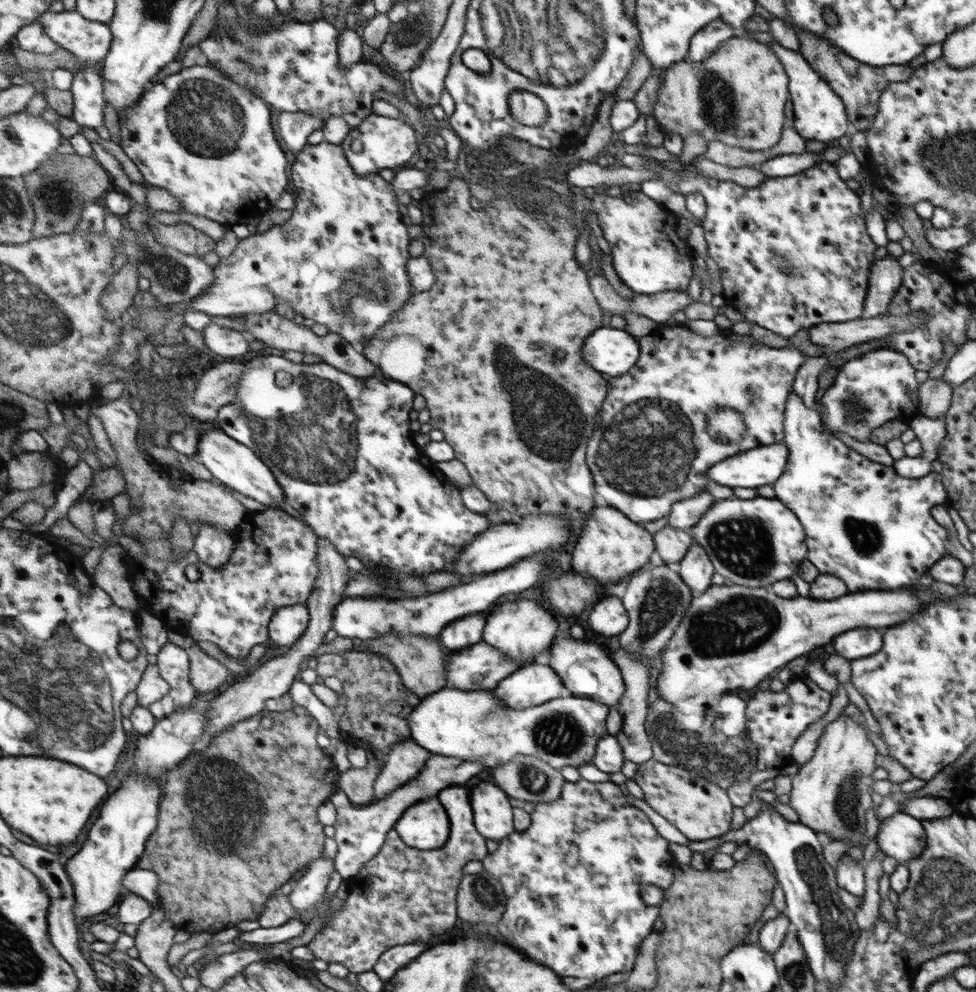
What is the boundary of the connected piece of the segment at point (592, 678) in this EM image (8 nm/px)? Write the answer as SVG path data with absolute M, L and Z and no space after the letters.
M560 638L554 640L550 646L550 658L548 665L558 672L558 676L564 681L564 686L570 690L572 695L578 697L592 698L594 701L600 701L607 704L608 707L617 707L620 698L624 693L624 678L616 662L610 657L609 650L600 650L596 644L588 644L584 640L574 640L574 638Z

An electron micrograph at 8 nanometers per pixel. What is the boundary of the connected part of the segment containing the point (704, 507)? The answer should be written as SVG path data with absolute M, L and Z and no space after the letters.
M698 492L698 495L678 500L673 504L671 514L668 514L667 524L688 531L713 505L712 497L709 492Z

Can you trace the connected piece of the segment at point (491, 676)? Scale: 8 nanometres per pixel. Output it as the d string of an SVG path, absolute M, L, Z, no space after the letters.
M480 642L468 650L448 654L445 672L454 689L490 690L520 667L522 662L512 662L496 648Z

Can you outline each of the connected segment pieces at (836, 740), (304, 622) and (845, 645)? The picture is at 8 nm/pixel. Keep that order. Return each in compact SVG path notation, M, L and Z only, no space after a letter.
M841 716L832 720L824 733L818 739L818 748L814 756L800 767L798 773L792 778L792 790L789 793L791 806L800 817L801 824L808 825L817 833L825 833L832 840L838 838L850 838L852 844L860 844L860 836L864 834L864 814L872 806L872 784L874 784L874 768L876 768L876 758L878 757L878 748L874 742L868 738L864 726L859 722L852 720L850 716Z
M298 604L281 608L270 625L271 641L292 648L306 634L310 624L309 606Z
M856 628L838 635L832 640L834 652L853 661L877 654L885 644L882 629Z

